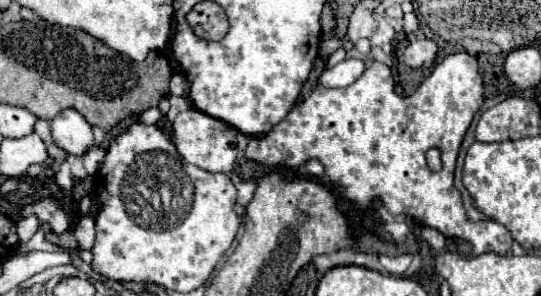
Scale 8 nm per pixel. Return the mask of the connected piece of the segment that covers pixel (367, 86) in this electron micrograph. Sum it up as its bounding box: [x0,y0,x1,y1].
[245,50,513,256]

